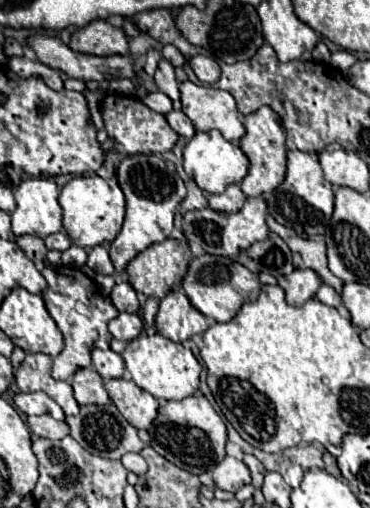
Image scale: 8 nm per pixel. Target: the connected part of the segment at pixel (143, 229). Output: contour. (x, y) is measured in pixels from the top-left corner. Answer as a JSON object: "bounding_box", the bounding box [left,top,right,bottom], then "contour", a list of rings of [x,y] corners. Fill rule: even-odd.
{"bounding_box":[109,153,187,275],"contour":[[[155,153],[127,155],[117,167],[117,181],[121,191],[125,193],[127,209],[123,227],[109,249],[115,265],[115,275],[119,275],[137,253],[141,253],[149,245],[165,241],[171,235],[175,209],[187,195],[187,187],[177,171],[167,161],[163,161],[161,155]]]}

